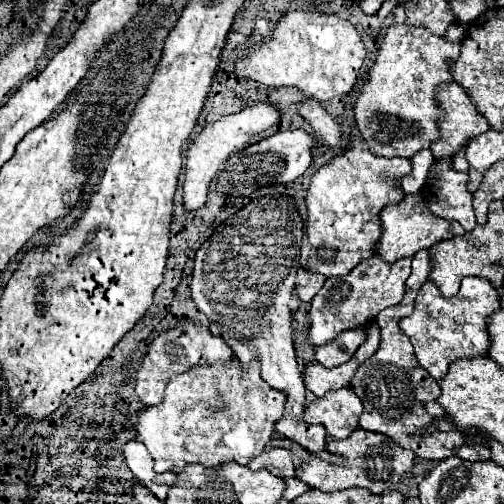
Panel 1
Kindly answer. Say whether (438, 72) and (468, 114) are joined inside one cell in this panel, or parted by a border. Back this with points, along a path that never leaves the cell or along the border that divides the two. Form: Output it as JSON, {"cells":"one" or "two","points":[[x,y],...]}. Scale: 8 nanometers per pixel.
{"cells":"two","points":[[440,122],[440,119],[444,118],[444,108],[440,105],[440,100],[436,97],[436,93],[440,90],[441,86],[446,86],[455,82]]}

